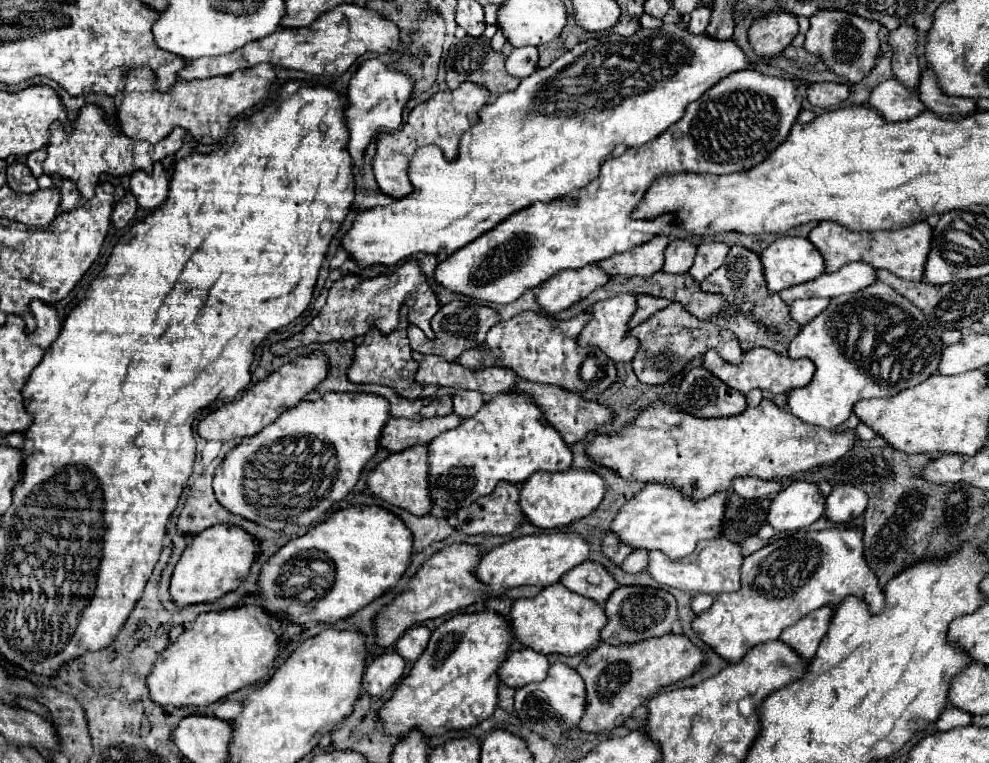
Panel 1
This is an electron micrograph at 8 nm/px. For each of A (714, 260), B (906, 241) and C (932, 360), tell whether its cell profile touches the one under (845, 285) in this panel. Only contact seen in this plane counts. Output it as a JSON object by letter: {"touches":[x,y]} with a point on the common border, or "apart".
{"A":"apart","B":{"touches":[849,263]},"C":{"touches":[855,291]}}

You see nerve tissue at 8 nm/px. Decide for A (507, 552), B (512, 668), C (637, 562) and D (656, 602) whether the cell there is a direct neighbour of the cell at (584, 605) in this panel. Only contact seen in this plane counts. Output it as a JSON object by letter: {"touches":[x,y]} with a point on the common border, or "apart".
{"A":{"touches":[550,585]},"B":{"touches":[536,651]},"C":"apart","D":{"touches":[605,622]}}

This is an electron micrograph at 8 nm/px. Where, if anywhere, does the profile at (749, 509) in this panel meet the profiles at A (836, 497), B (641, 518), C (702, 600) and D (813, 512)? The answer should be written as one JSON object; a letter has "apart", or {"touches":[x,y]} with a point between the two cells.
{"A":"apart","B":{"touches":[723,514]},"C":"apart","D":{"touches":[768,510]}}

